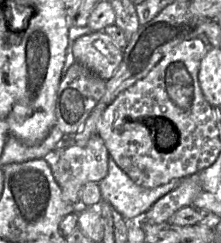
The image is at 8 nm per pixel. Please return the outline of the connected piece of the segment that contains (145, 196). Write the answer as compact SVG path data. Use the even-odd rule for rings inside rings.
M109 156L108 173L98 183L101 198L111 204L126 219L141 218L161 197L176 188L183 179L155 188L145 188L134 183Z

